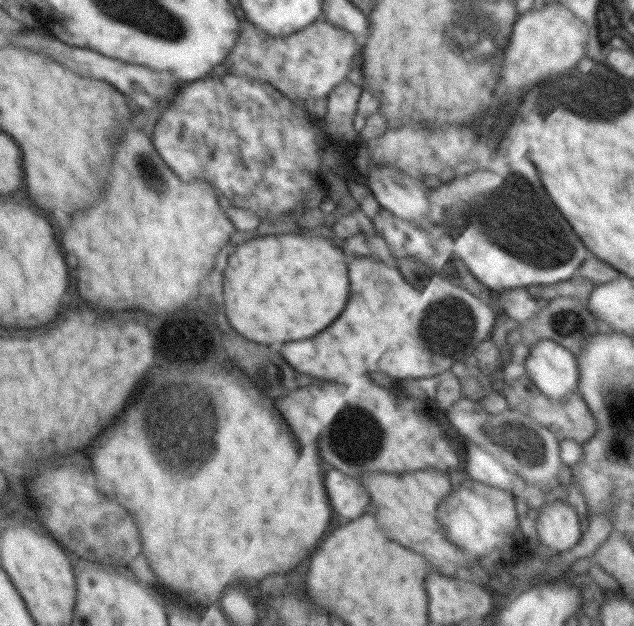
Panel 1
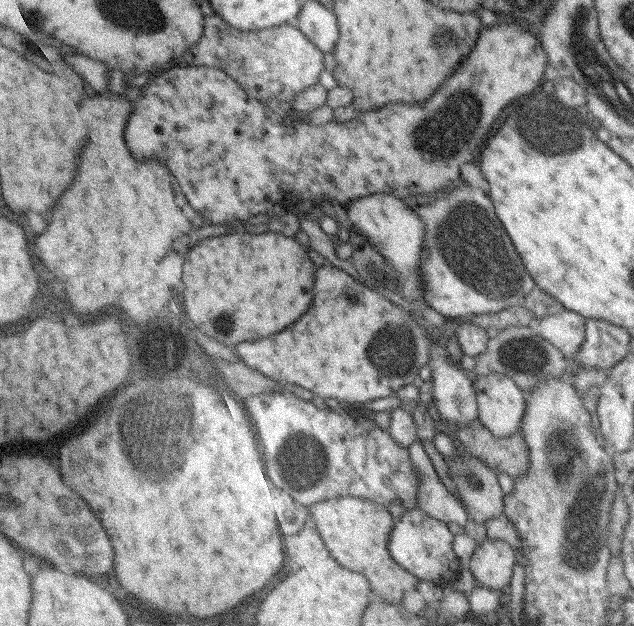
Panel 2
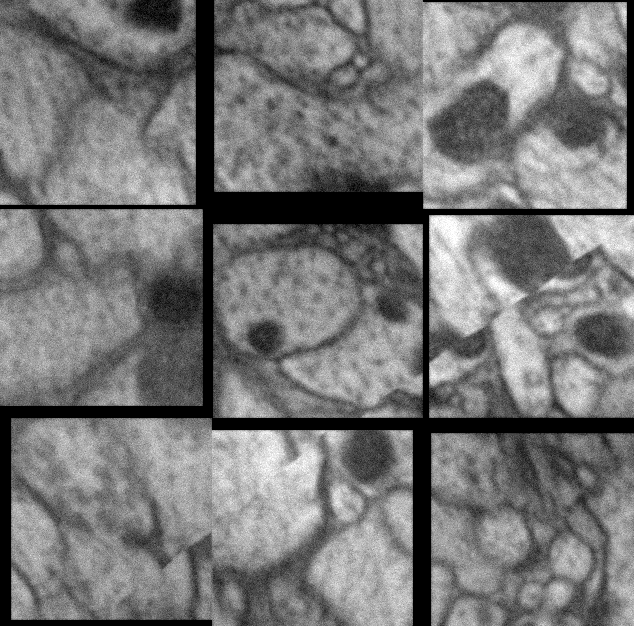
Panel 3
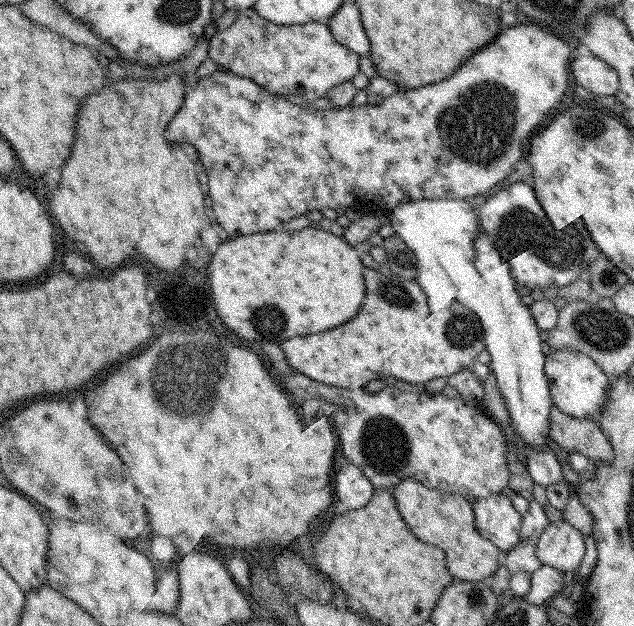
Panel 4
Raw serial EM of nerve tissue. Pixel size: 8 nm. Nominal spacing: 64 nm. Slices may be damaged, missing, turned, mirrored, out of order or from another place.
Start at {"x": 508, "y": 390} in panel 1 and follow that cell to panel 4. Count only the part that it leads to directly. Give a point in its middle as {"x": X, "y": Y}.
{"x": 572, "y": 435}

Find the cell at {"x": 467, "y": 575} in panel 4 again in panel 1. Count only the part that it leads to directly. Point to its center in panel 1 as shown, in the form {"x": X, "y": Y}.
{"x": 405, "y": 504}

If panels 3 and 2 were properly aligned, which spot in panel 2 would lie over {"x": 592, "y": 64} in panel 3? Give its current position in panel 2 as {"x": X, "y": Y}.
{"x": 571, "y": 74}

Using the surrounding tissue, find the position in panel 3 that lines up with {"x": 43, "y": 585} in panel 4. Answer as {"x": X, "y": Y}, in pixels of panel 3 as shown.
{"x": 52, "y": 578}

